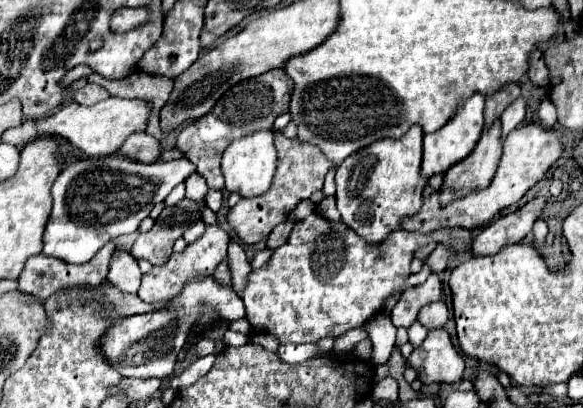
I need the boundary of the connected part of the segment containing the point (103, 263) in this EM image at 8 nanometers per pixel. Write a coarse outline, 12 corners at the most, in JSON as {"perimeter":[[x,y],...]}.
{"perimeter":[[115,243],[89,263],[49,255],[27,259],[19,289],[47,299],[67,287],[101,285]]}

